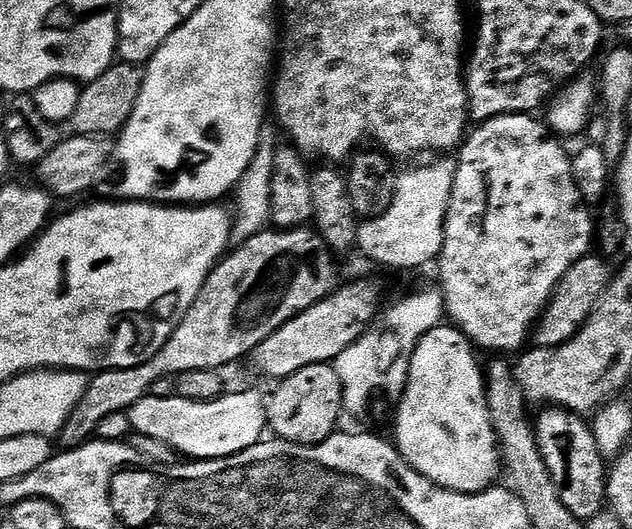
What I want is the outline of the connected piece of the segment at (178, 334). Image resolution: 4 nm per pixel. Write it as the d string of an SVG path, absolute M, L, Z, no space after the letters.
M265 229L254 237L243 240L239 246L237 251L229 250L224 258L212 268L194 305L190 305L186 317L182 317L182 321L174 329L166 345L154 357L150 357L150 361L130 369L101 371L91 376L85 395L70 413L65 427L58 436L61 448L71 449L89 442L95 436L102 417L110 413L127 411L129 407L149 394L154 381L190 373L190 369L210 369L211 371L224 369L227 363L236 363L243 355L244 358L251 356L255 347L262 345L262 341L266 341L270 333L282 329L286 321L290 321L295 315L301 315L303 311L310 309L327 295L333 295L341 286L342 278L340 279L340 271L336 268L337 256L325 245L315 230Z

